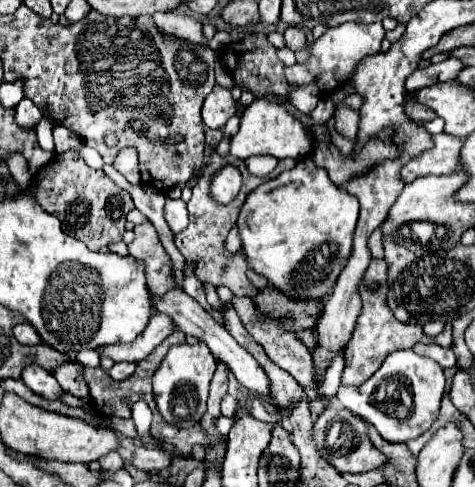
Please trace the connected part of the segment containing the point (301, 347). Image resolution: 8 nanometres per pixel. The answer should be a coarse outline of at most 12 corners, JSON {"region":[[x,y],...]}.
{"region":[[251,298],[231,300],[247,332],[303,388],[317,390],[309,348],[257,314]]}

